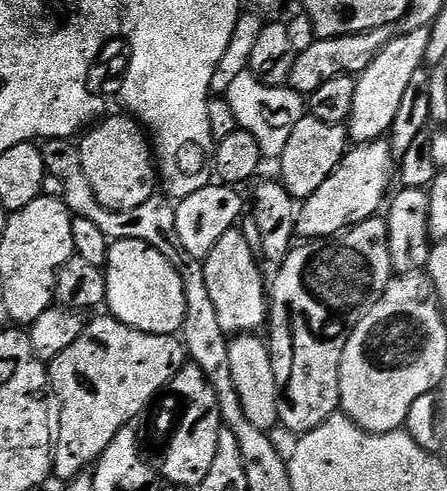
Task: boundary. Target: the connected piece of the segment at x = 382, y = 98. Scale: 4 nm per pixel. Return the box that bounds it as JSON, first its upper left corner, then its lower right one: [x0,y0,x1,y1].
[354,25,430,124]

